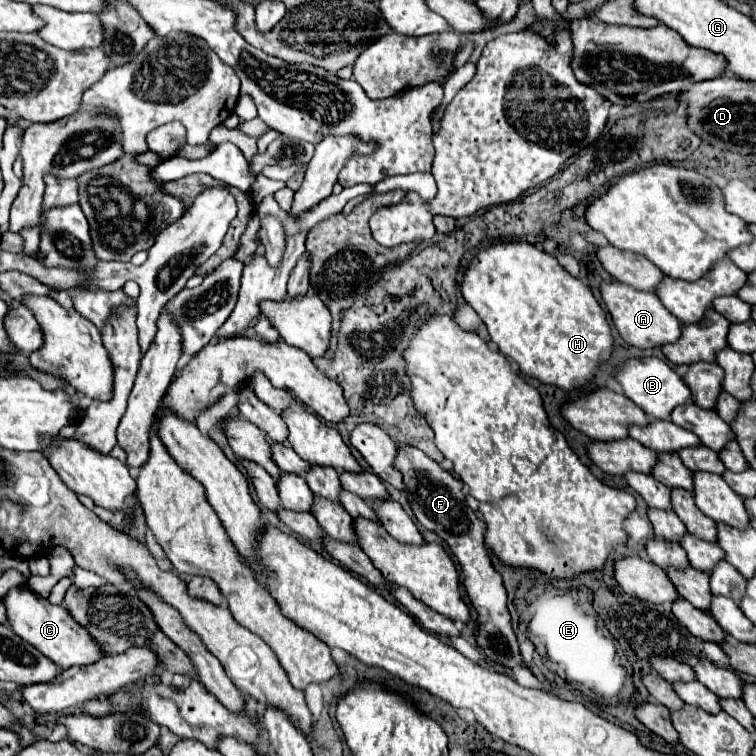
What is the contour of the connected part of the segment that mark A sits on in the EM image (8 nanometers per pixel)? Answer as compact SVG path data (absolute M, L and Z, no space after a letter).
M610 281L610 283L602 283L600 285L600 295L602 301L606 303L606 309L620 333L620 337L640 349L650 349L650 347L662 347L666 343L674 343L680 337L682 325L680 321L662 307L660 299L654 293L646 293L646 291L638 291L630 285L618 283L618 281Z

